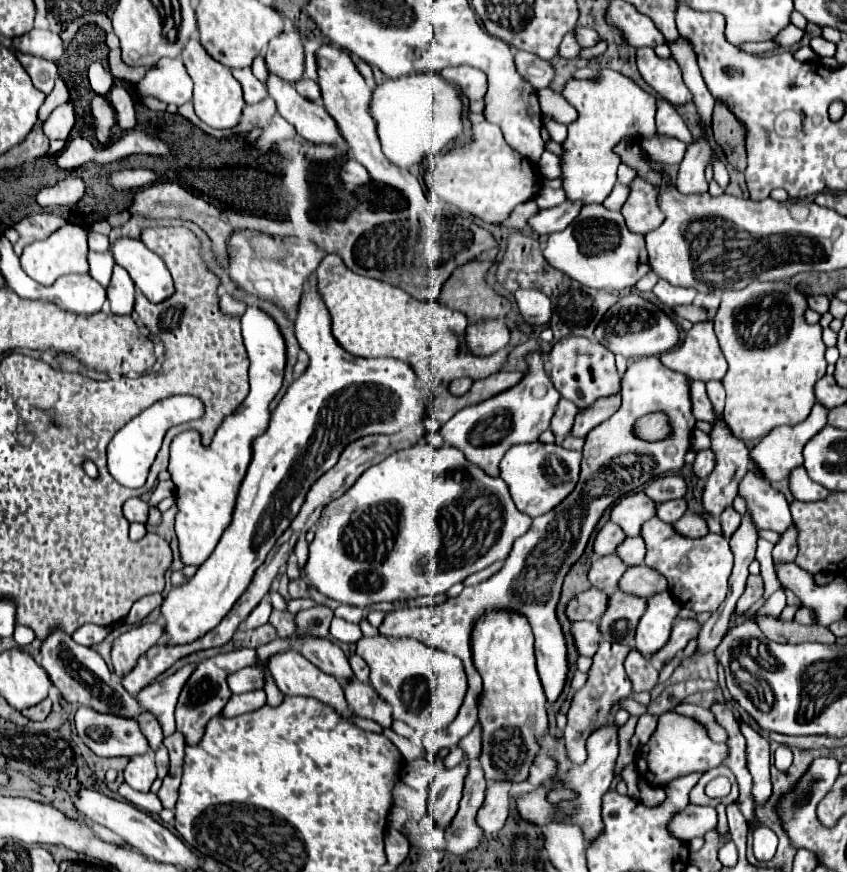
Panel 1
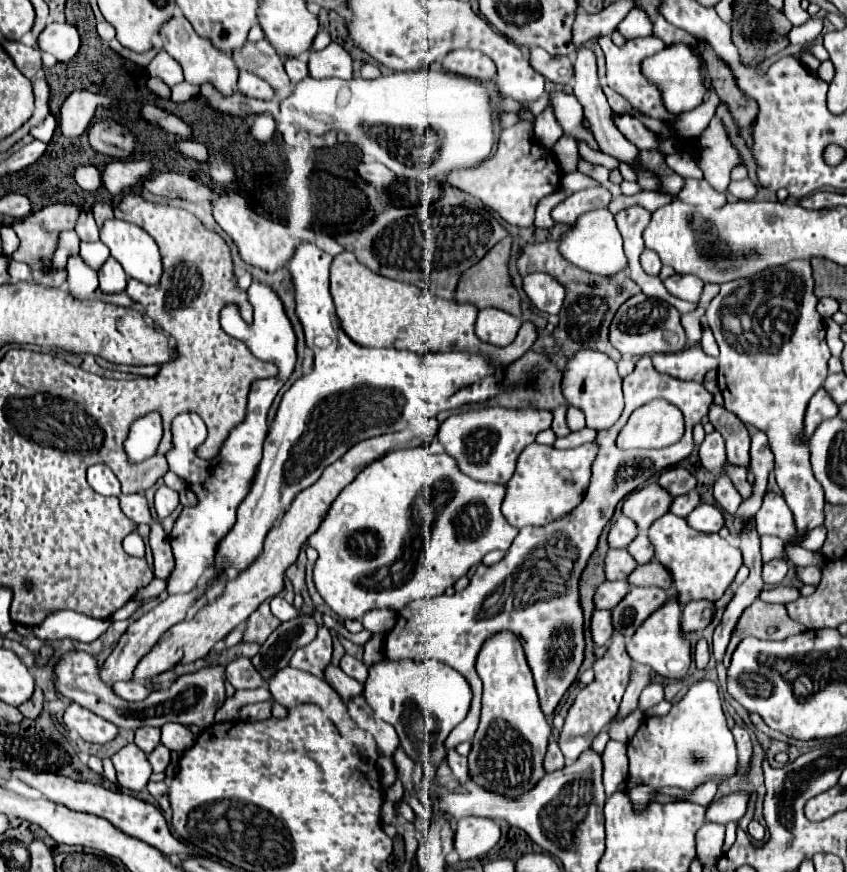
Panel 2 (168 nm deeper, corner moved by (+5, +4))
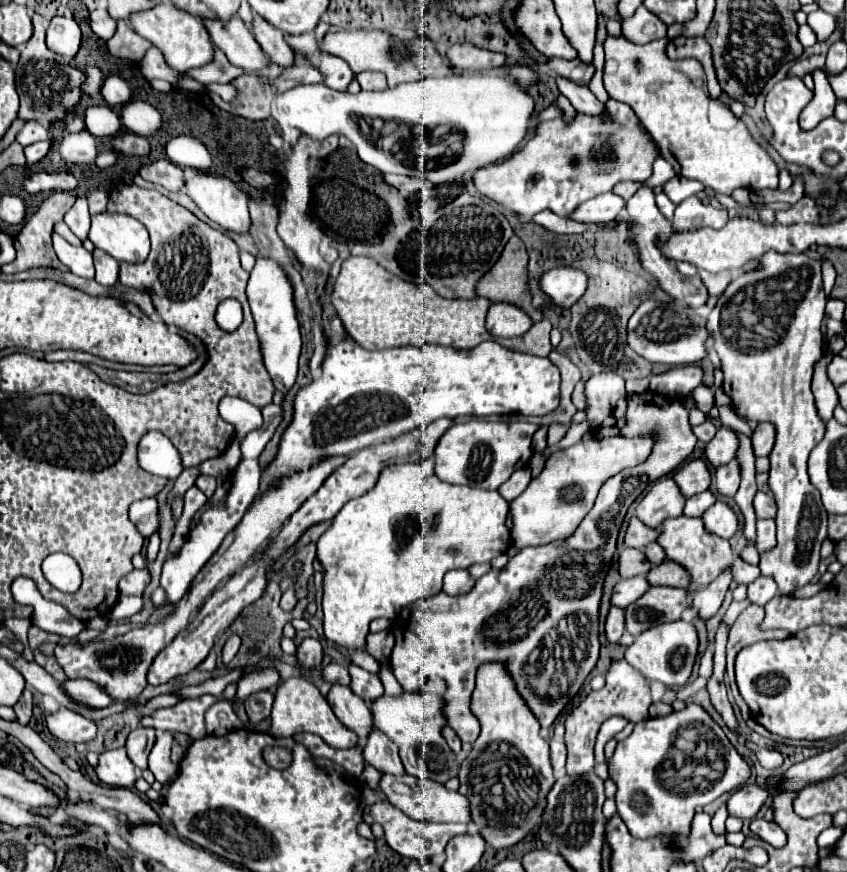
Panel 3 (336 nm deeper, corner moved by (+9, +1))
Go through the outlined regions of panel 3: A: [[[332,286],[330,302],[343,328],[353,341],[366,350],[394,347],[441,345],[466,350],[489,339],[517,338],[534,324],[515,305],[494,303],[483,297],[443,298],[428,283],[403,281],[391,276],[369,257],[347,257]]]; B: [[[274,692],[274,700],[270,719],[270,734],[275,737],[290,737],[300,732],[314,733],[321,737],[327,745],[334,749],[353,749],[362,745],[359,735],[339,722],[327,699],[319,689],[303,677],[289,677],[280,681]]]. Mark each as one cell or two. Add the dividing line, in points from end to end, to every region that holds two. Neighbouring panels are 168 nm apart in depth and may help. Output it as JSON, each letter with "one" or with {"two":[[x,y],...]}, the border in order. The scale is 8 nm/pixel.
{"A":{"two":[[492,304],[486,311],[484,327],[493,337]]},"B":"one"}

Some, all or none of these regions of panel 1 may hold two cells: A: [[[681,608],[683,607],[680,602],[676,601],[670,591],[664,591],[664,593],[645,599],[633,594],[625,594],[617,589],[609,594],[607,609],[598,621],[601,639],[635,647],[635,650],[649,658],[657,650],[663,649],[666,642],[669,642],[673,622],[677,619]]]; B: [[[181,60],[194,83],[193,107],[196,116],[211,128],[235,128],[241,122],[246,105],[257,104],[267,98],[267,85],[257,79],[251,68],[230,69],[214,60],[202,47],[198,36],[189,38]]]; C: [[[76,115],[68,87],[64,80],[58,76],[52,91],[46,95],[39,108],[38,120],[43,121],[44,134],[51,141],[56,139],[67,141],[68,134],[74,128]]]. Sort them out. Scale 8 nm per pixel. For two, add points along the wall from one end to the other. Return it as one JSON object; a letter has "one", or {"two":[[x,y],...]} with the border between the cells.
{"A":{"two":[[647,599],[646,608],[634,630],[635,646]]},"B":{"two":[[231,69],[230,73],[239,84],[242,99],[247,104]]},"C":{"two":[[69,99],[58,105],[43,121]]}}

